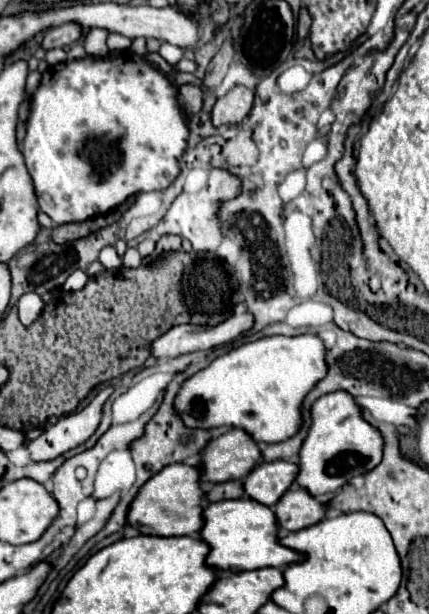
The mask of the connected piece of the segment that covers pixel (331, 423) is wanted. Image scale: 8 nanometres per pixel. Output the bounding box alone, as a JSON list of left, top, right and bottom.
[296,392,382,498]

